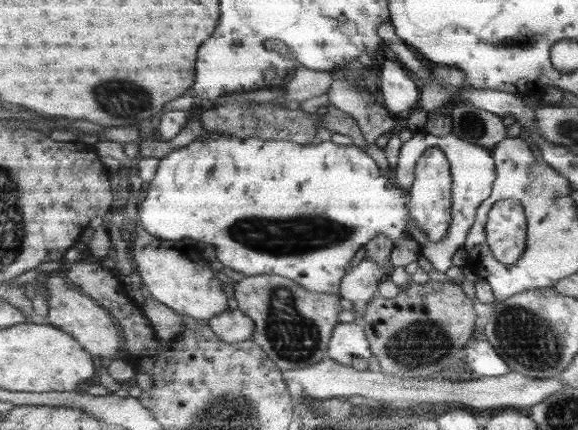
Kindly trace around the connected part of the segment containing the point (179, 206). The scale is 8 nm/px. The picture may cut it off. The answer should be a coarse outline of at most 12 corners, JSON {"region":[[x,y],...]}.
{"region":[[214,135],[139,222],[249,277],[342,294],[379,234],[443,241],[449,161],[413,187],[355,144]]}

